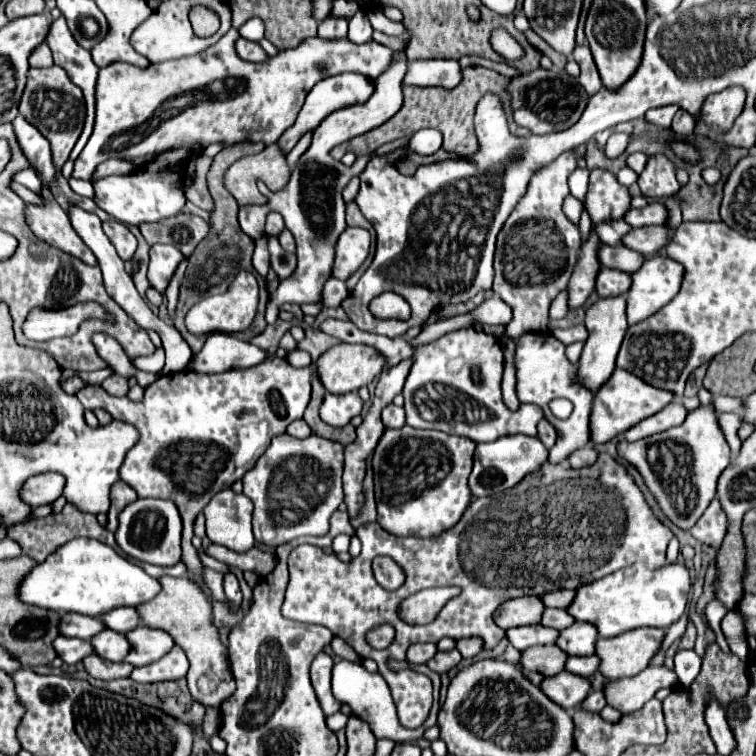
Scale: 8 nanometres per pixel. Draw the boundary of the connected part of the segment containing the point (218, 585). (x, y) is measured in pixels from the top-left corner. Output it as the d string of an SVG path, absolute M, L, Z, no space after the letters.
M205 568L205 570L203 570L203 580L205 580L205 584L207 584L207 588L211 590L211 594L213 594L215 600L227 602L225 594L223 594L223 574Z

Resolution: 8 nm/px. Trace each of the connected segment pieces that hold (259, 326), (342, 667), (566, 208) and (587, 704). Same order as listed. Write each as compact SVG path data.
M259 278L259 282L261 282L261 290L263 290L263 296L261 296L259 312L257 312L257 316L255 316L253 324L251 324L251 330L253 330L253 334L261 334L261 332L265 330L265 326L267 326L267 322L265 322L265 304L267 304L267 290L265 290L265 282L263 282L261 278Z
M339 660L339 662L333 666L333 680L331 680L333 696L335 696L339 702L347 704L347 706L351 708L351 714L353 714L353 716L365 720L365 722L369 724L371 732L375 734L375 738L377 738L377 736L391 736L389 740L393 740L393 742L411 742L411 740L417 740L417 738L423 736L423 732L425 732L427 728L435 726L435 722L437 722L437 712L439 712L439 686L441 686L441 682L439 682L439 674L437 674L437 672L431 672L425 664L407 664L407 662L405 662L405 666L409 666L409 668L415 670L415 672L425 674L425 676L431 678L431 682L433 682L433 708L431 708L431 714L429 714L429 718L425 720L425 724L419 726L419 728L415 728L415 730L403 728L403 726L399 724L397 712L395 712L395 704L393 704L391 692L387 690L385 678L383 678L379 672L373 672L373 674L371 674L371 672L365 670L365 666L359 664L359 662Z
M569 194L569 196L565 198L565 202L563 202L563 212L567 214L567 218L571 218L571 220L577 224L579 218L581 218L581 212L583 212L583 202Z
M597 690L597 692L591 692L577 708L579 708L579 710L585 710L585 712L599 712L603 706L605 706L603 692Z

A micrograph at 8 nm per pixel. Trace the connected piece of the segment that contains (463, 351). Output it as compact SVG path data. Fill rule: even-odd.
M477 328L453 330L439 340L419 346L415 350L415 362L407 376L405 418L413 428L441 430L453 436L463 436L473 442L491 442L503 434L527 434L537 436L537 422L543 418L539 406L527 404L517 412L509 412L501 400L501 376L503 376L503 350L501 340L485 334ZM471 368L481 368L481 386L471 382Z

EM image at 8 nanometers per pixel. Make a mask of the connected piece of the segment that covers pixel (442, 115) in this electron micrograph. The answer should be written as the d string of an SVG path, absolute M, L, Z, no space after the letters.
M463 68L463 80L453 90L403 85L404 102L399 114L395 114L395 118L387 120L383 126L379 126L367 134L361 134L361 136L353 138L351 142L343 142L343 144L335 146L333 158L339 160L339 158L343 158L345 152L353 152L355 156L369 156L379 146L393 142L393 140L399 140L399 138L407 138L415 130L421 130L421 128L437 128L443 134L443 150L455 152L459 156L469 156L477 150L477 138L473 132L473 116L475 116L477 102L485 94L497 94L497 96L505 98L507 96L507 92L505 92L507 82L509 80L505 76L501 76L493 70L487 70L487 68Z

